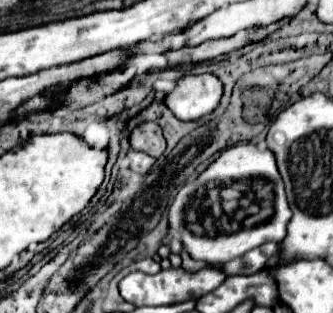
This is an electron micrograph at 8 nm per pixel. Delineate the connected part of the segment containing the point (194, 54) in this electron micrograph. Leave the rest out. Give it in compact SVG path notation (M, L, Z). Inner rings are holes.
M291 17L279 19L275 23L271 23L269 27L261 27L261 29L247 29L247 31L239 31L233 37L227 39L213 39L195 47L181 47L181 49L171 49L165 51L165 67L163 69L173 69L179 63L203 63L221 55L227 55L231 51L237 51L249 43L257 43L267 39L271 33L275 33L277 29L281 29L283 25L287 25L291 21Z

